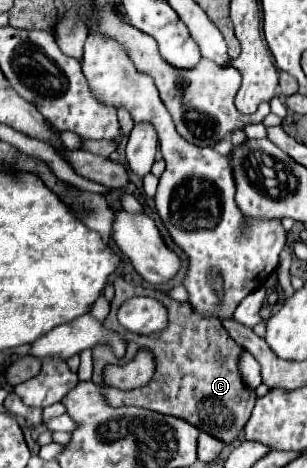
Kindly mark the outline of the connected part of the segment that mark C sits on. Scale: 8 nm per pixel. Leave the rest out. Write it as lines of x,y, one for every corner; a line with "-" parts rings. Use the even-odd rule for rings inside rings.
115,278
115,298
111,302
111,312
105,318
105,328
115,330
117,334
125,334
129,340
131,354
137,354
137,350
147,348
153,354
155,360
155,374
149,380
149,384
133,390
119,390
105,386
103,370
107,364
115,364
115,358
111,352
107,352
107,346
97,346
93,350
93,382
103,386
103,396
107,398
109,406
139,406
147,408
159,414
181,418
193,426
197,426
201,432
207,432
221,440
223,444
233,444
241,434
243,428
251,416
251,410
255,406
255,390
247,388
241,378
239,358
243,348
235,344
235,340
227,334
227,330
221,326
221,322
215,316
201,316
189,302
177,302
171,296
153,288
141,288
131,286
123,278
-
135,296
151,297
167,308
169,324
165,330
139,336
129,332
117,322
117,310
119,306

